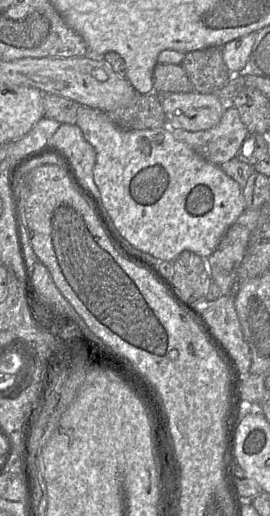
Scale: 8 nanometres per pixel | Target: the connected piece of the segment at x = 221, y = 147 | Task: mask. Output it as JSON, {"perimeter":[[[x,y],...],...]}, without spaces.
{"perimeter":[[[227,104],[220,121],[212,128],[197,132],[170,129],[173,137],[185,143],[206,161],[220,166],[236,157],[249,134],[234,106]]]}

